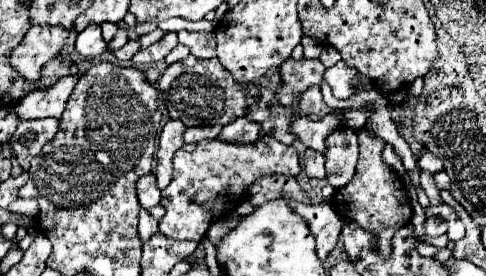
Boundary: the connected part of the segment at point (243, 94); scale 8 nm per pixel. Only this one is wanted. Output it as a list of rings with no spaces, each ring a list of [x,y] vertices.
[[[188,55],[182,61],[176,61],[166,67],[162,79],[158,81],[166,109],[170,113],[170,119],[184,121],[186,127],[198,127],[198,125],[228,125],[236,121],[238,117],[246,117],[254,123],[260,123],[262,131],[286,145],[292,145],[296,141],[296,135],[290,131],[290,125],[294,121],[294,111],[280,105],[276,99],[276,93],[280,89],[280,73],[278,69],[270,69],[264,77],[256,79],[254,83],[240,85],[234,83],[232,73],[228,73],[220,61],[216,59],[196,59]]]

